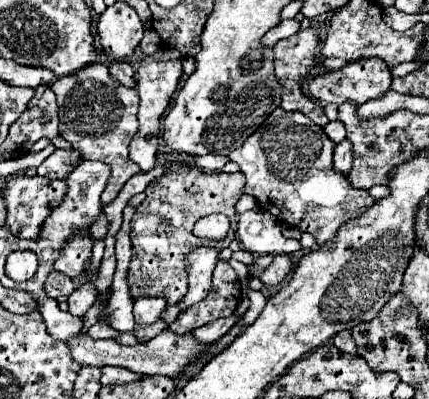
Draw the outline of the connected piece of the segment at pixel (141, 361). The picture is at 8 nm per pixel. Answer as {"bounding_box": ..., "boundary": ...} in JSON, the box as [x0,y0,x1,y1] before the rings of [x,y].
{"bounding_box":[67,331,203,379],"boundary":[[[163,331],[157,337],[153,337],[149,343],[137,343],[133,347],[125,347],[119,345],[113,339],[99,339],[93,341],[91,337],[73,337],[67,341],[73,357],[77,363],[81,365],[91,365],[91,367],[105,367],[105,365],[115,365],[115,367],[125,367],[133,373],[141,373],[141,375],[165,375],[171,379],[179,379],[183,377],[187,365],[191,363],[191,359],[195,359],[195,355],[199,355],[199,351],[203,351],[203,343],[199,343],[193,335],[175,335],[173,331]]]}

